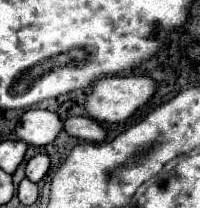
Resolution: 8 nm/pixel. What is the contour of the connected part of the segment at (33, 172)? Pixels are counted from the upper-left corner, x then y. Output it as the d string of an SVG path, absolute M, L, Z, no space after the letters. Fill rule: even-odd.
M35 155L27 167L25 167L25 173L27 173L27 179L33 181L33 183L39 183L43 179L43 175L47 173L49 169L49 157L47 155Z

